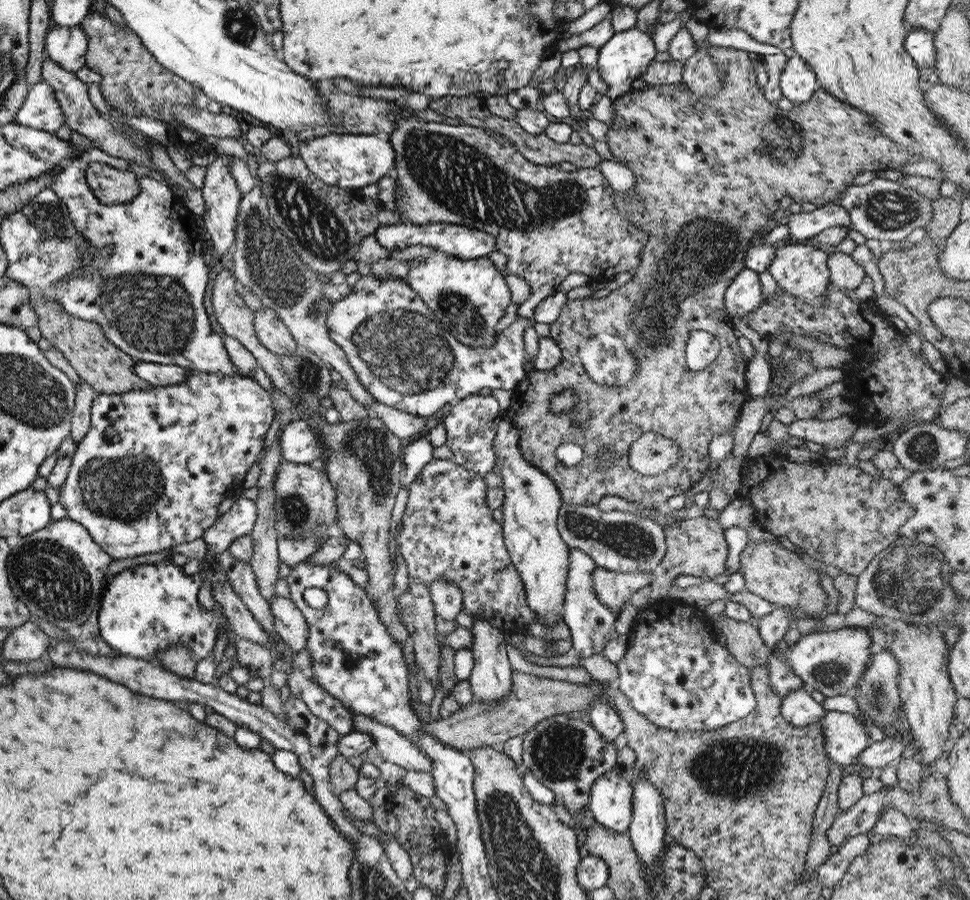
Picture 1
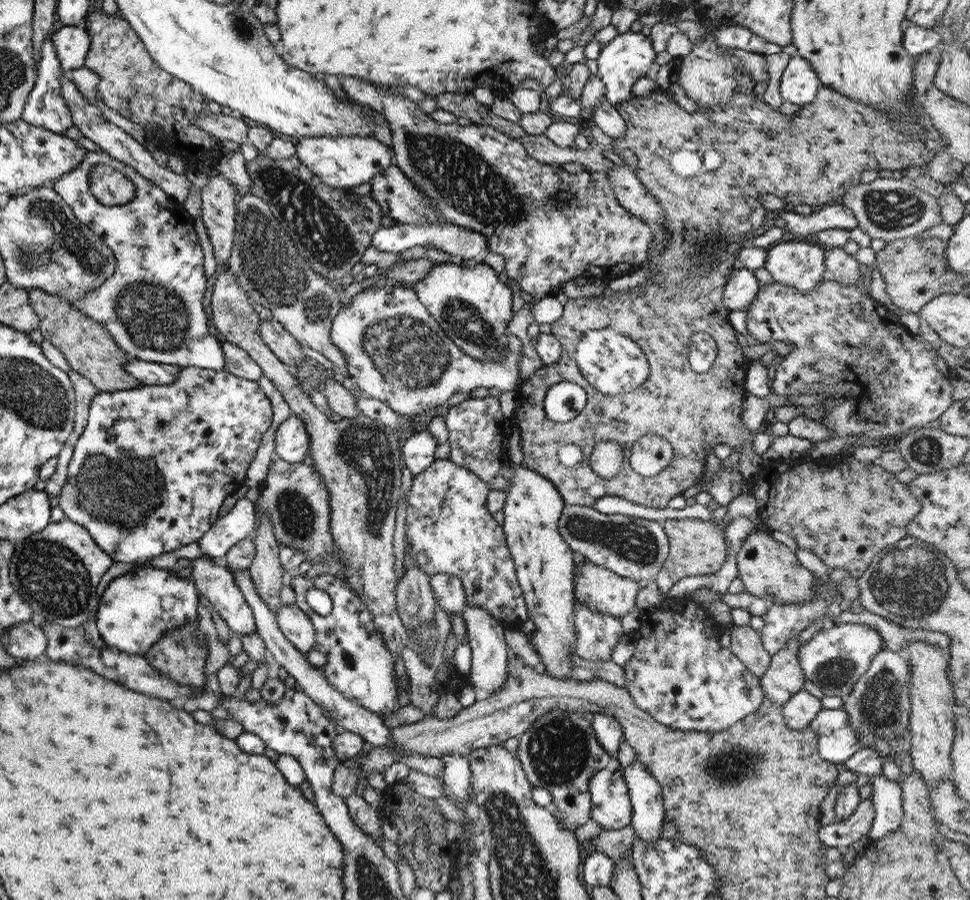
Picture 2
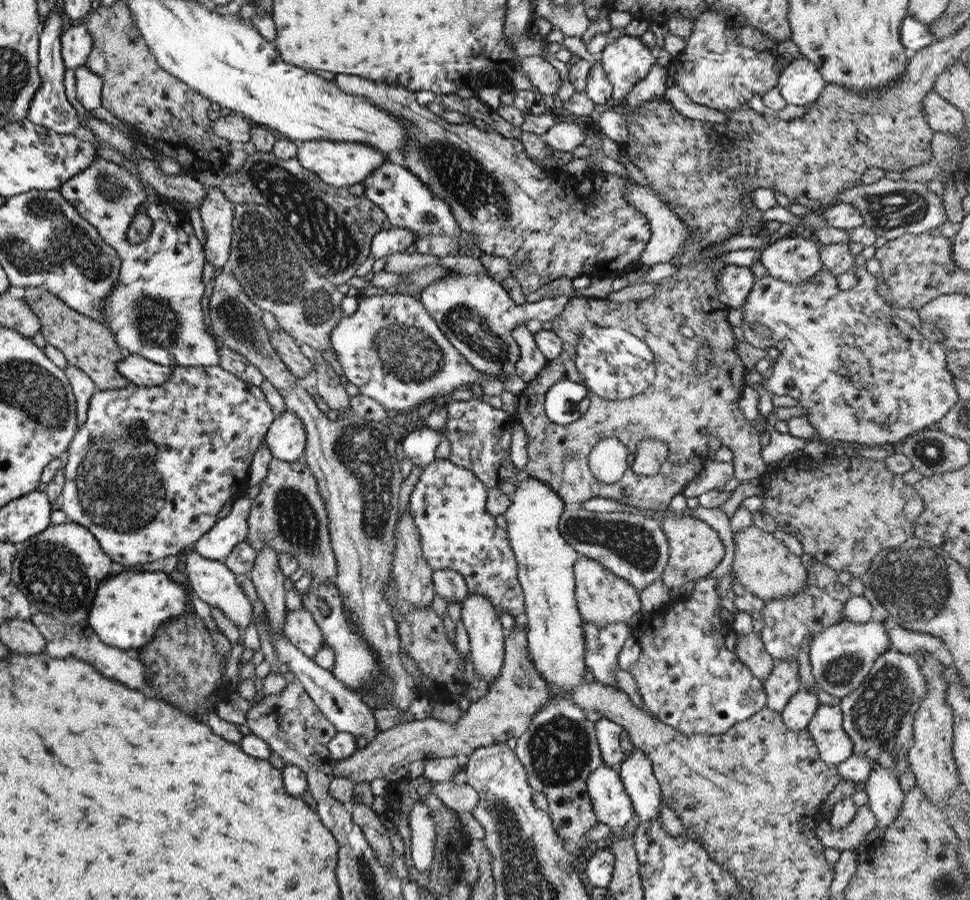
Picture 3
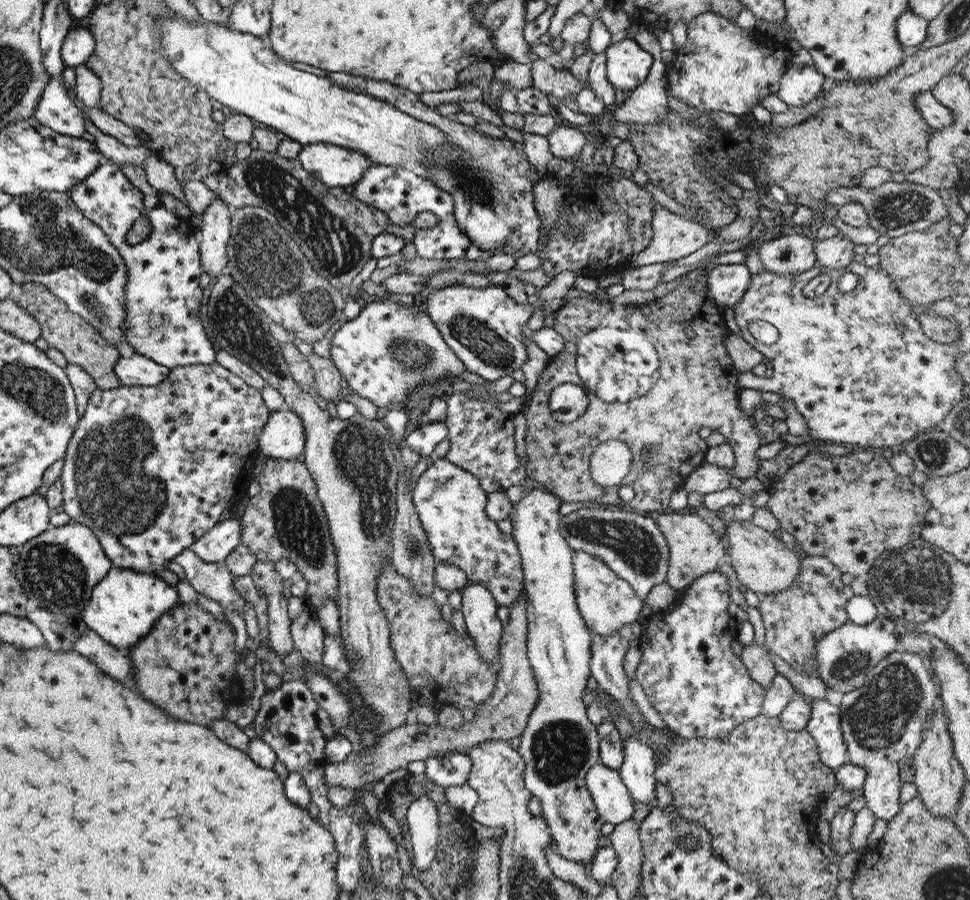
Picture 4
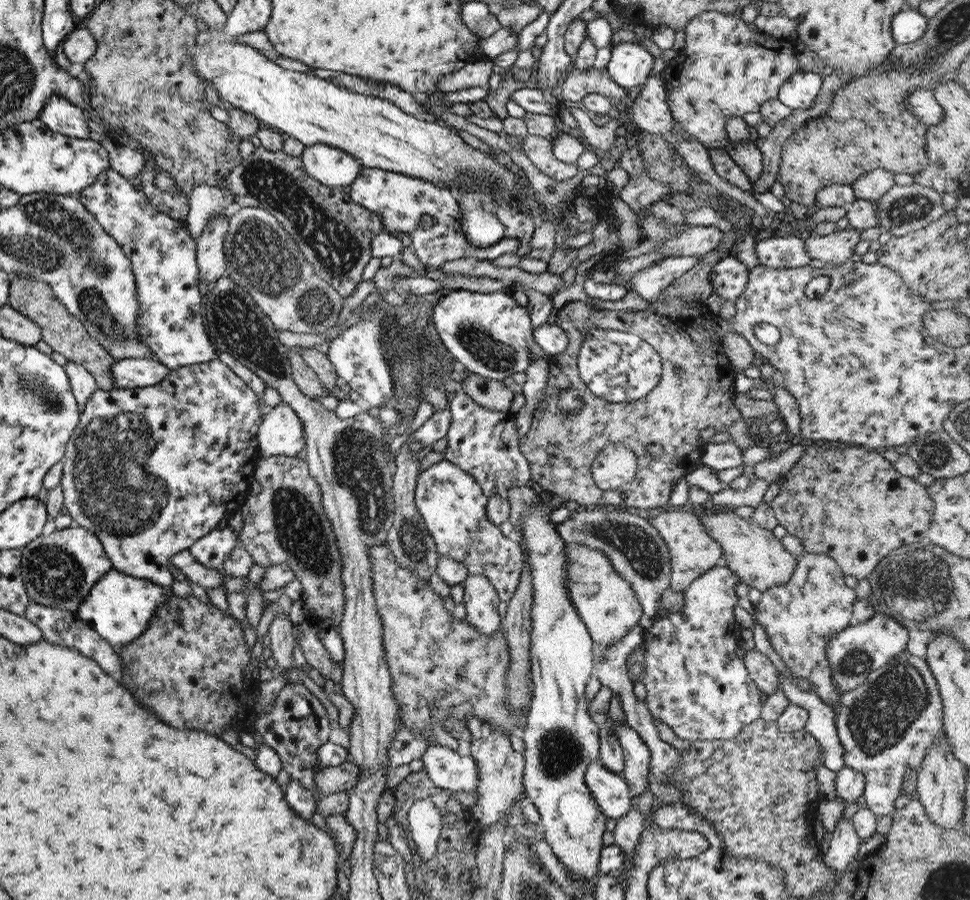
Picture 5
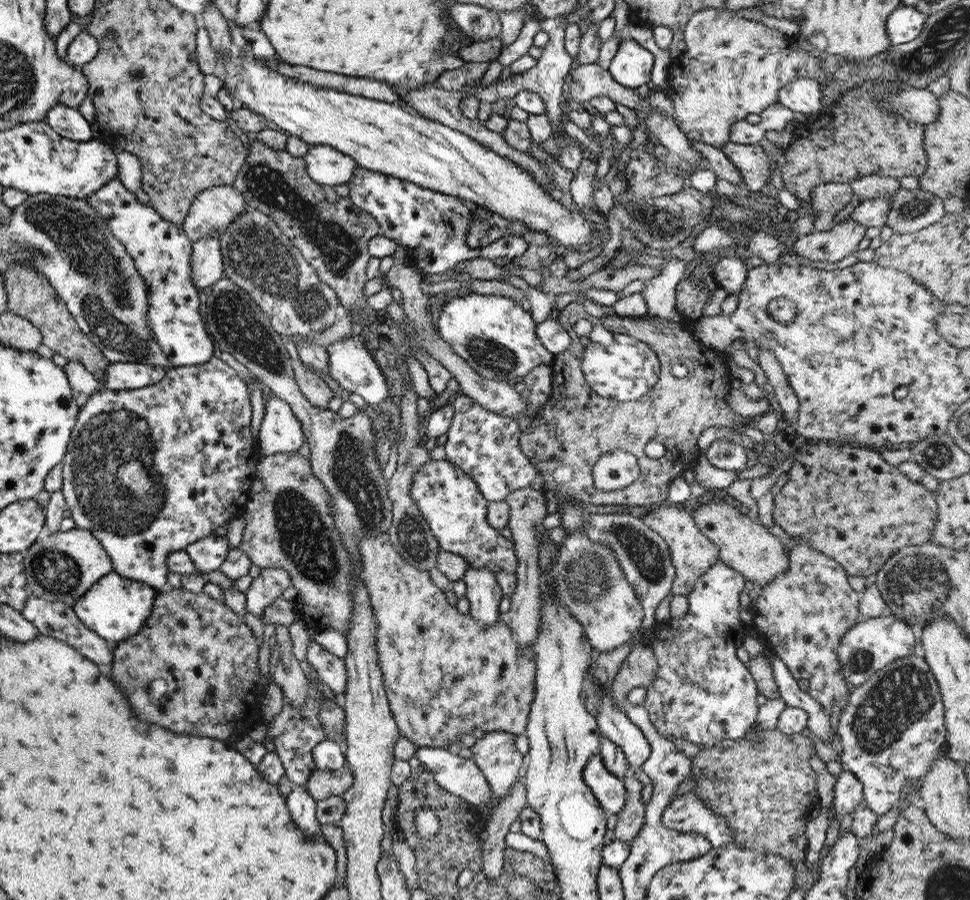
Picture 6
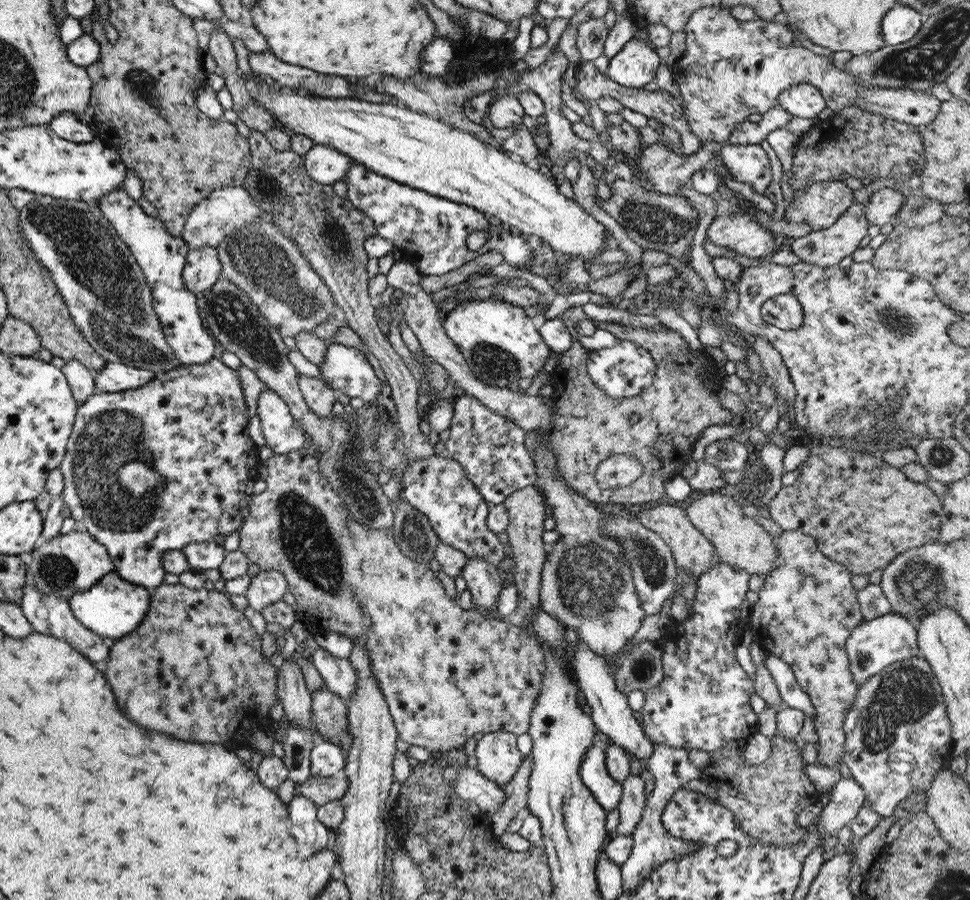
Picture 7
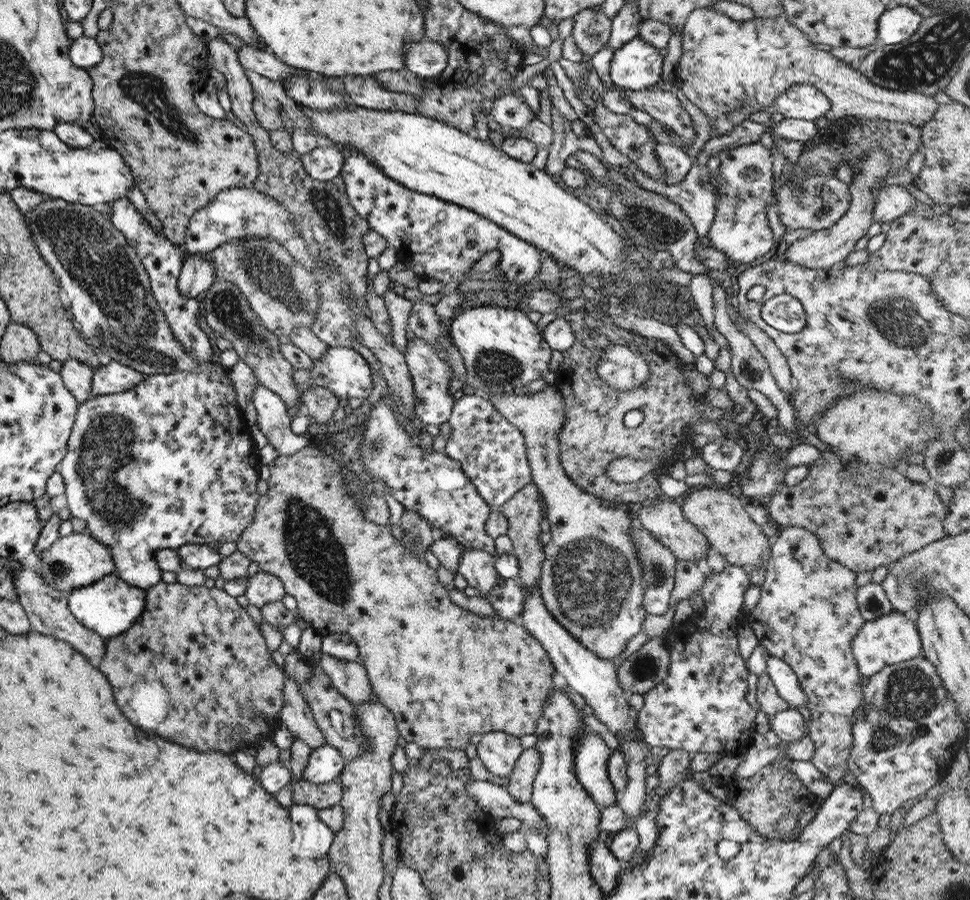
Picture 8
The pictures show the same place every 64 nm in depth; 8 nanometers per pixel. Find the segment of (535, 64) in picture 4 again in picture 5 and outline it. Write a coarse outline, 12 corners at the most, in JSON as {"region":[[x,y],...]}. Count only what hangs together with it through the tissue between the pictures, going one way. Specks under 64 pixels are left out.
{"region":[[594,66],[568,71],[559,97],[576,105],[586,95],[610,96],[629,104],[627,90]]}

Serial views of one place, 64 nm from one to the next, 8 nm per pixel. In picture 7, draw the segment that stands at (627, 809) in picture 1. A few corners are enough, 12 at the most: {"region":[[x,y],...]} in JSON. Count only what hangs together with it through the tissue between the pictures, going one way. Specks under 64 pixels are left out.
{"region":[[598,741],[578,775],[603,811],[617,810],[622,786],[607,774]]}

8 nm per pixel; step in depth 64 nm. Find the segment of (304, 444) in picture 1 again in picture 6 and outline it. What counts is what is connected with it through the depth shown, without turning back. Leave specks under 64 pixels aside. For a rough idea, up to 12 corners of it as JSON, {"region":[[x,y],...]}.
{"region":[[273,394],[257,438],[261,454],[296,452],[305,443],[299,421]]}

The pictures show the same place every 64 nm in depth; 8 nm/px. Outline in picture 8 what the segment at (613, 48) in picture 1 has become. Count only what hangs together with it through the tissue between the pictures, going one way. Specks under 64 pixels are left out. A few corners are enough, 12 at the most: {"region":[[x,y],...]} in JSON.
{"region":[[639,37],[609,61],[609,78],[627,90],[657,87],[662,56]]}

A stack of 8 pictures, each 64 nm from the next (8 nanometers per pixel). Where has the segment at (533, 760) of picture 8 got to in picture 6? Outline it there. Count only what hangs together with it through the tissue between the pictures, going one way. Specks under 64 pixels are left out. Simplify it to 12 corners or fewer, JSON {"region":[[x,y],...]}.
{"region":[[519,777],[480,834],[482,873],[502,873],[503,837],[527,806]]}

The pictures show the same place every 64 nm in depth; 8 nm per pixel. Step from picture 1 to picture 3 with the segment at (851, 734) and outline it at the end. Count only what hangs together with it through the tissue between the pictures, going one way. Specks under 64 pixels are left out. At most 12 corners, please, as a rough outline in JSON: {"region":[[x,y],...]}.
{"region":[[820,704],[806,726],[818,757],[838,765],[853,752],[838,706]]}

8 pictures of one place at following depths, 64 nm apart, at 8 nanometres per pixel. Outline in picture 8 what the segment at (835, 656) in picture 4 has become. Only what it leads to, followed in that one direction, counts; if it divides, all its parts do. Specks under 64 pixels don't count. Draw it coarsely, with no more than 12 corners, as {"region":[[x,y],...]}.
{"region":[[893,610],[864,621],[850,645],[862,679],[922,652]]}

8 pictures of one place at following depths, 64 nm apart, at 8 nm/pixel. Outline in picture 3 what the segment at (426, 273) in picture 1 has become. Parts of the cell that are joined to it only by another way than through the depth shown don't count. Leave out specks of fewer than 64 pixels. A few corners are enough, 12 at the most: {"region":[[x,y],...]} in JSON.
{"region":[[485,271],[447,273],[418,298],[484,374],[513,373],[520,322],[554,319],[560,295],[517,305]]}

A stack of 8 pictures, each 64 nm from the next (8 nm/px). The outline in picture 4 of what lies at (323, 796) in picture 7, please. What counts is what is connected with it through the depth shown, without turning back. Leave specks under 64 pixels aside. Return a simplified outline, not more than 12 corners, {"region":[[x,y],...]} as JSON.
{"region":[[526,594],[508,608],[491,697],[457,729],[403,723],[328,763],[357,789],[413,760],[519,737],[539,698]]}

